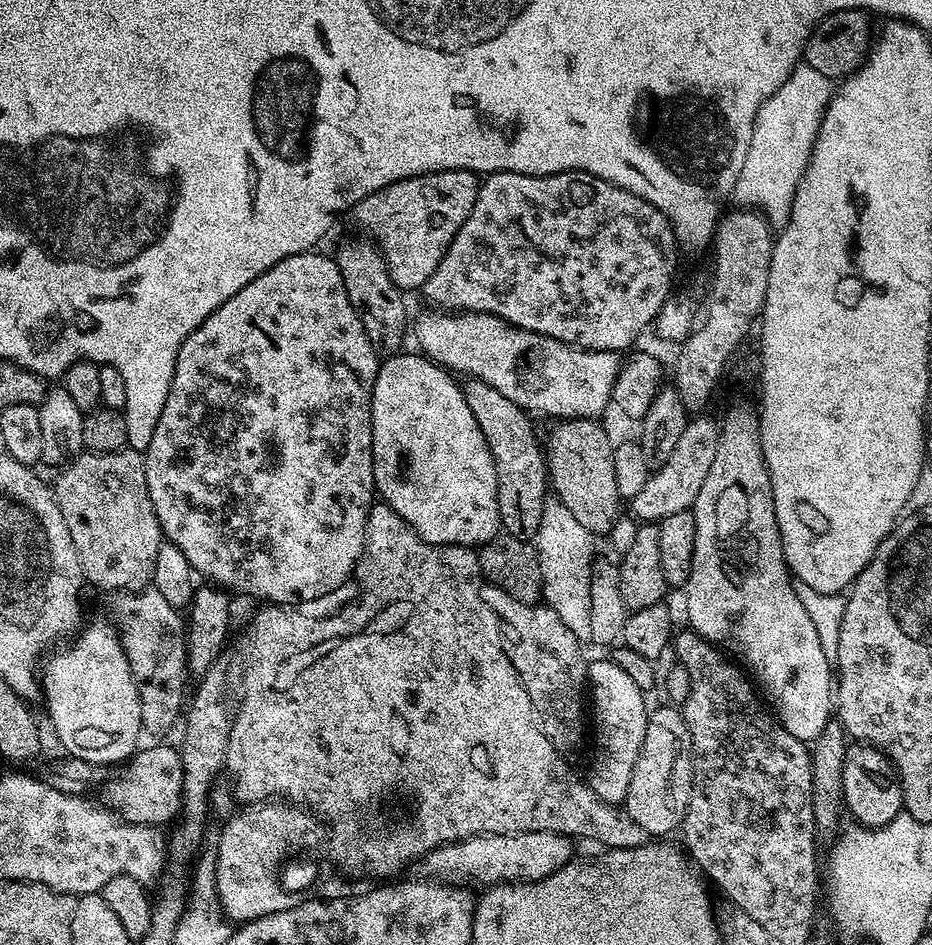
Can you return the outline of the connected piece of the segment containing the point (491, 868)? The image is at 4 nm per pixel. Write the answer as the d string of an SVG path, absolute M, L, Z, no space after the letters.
M546 830L469 836L466 840L457 840L455 844L443 844L435 848L423 857L422 865L429 877L456 882L476 879L483 886L541 880L573 859L572 844L573 837Z

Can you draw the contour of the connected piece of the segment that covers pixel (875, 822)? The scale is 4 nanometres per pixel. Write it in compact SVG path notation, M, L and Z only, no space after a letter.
M852 742L847 745L844 777L841 782L843 807L852 811L857 825L865 828L881 828L895 816L901 815L904 795L892 761L880 751L879 747L867 742Z

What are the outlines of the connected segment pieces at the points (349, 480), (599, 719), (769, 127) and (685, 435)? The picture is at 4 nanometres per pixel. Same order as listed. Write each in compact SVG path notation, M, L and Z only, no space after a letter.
M309 250L299 252L293 256L286 257L282 262L270 266L254 282L242 286L234 298L222 302L202 326L198 326L182 342L182 350L178 350L178 358L174 366L174 378L170 382L170 394L166 394L166 406L162 406L162 414L158 414L158 426L154 426L154 438L150 438L150 446L144 453L144 465L146 466L146 486L150 490L150 502L154 506L154 514L160 523L160 531L163 539L169 544L178 546L182 554L186 554L186 562L190 562L193 573L197 577L205 576L207 583L212 586L219 586L229 593L235 594L238 591L247 594L254 594L262 602L272 604L286 604L299 602L302 600L321 598L324 594L341 591L344 584L352 576L352 571L357 571L358 565L364 556L364 535L368 525L368 512L374 503L374 493L376 492L376 483L374 482L374 470L372 469L372 391L376 381L376 370L378 367L378 350L366 338L366 330L354 310L350 306L350 298L346 298L346 286L342 282L342 274L338 270L335 259L331 255L319 256L319 251Z
M610 658L596 660L587 665L586 680L590 685L590 724L596 727L596 744L600 749L592 760L592 773L586 776L586 783L592 787L594 794L608 804L623 805L628 789L628 776L634 770L634 762L638 762L638 750L642 750L642 738L646 738L646 722L648 721L649 705L644 705L646 693L638 687Z
M799 63L782 82L782 86L756 111L750 150L742 162L742 174L734 186L731 199L748 210L763 212L768 223L783 226L792 213L792 203L806 166L812 157L812 147L820 132L824 110L834 95L833 77L818 74L814 66Z
M708 414L689 419L687 429L678 438L678 444L670 458L648 478L646 486L629 503L631 515L642 522L659 522L670 514L689 511L697 500L707 475L710 474L718 450L719 437L719 423L714 422Z

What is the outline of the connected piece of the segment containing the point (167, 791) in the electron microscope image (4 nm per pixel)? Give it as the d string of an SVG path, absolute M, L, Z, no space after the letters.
M163 742L154 749L137 751L119 769L121 772L103 785L103 803L127 824L165 826L164 824L171 825L177 819L181 810L184 771L179 751L169 744Z

